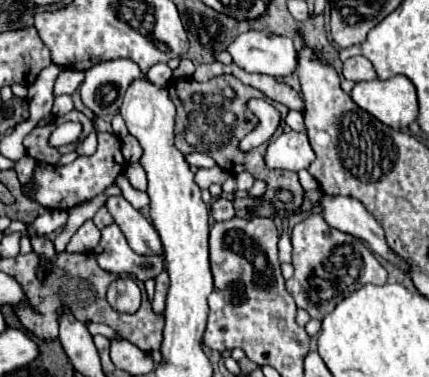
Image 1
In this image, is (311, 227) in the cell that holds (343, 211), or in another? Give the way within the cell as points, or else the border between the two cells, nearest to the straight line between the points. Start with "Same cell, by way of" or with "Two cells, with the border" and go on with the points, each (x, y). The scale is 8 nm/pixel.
Two cells, with the border (322, 215), (332, 228), (359, 238), (377, 255)

